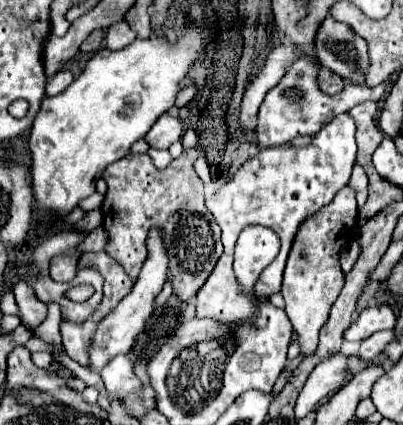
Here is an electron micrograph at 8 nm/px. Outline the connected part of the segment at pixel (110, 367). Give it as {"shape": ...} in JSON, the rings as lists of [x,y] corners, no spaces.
{"shape":[[[126,354],[114,356],[100,370],[100,376],[106,382],[106,390],[118,398],[128,398],[142,388],[142,380],[138,380],[138,376],[134,374],[130,356],[126,356]]]}

